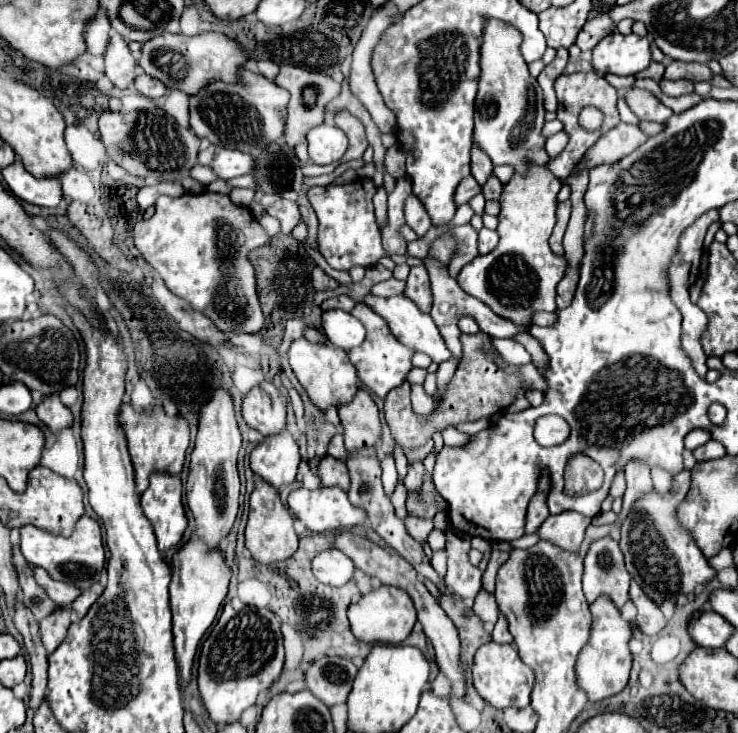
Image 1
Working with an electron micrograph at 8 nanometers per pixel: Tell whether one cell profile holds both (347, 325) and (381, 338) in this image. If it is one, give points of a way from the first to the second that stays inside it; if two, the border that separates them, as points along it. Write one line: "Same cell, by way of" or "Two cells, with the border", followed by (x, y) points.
Two cells, with the border (347, 352), (361, 345), (366, 338), (366, 328), (351, 312)

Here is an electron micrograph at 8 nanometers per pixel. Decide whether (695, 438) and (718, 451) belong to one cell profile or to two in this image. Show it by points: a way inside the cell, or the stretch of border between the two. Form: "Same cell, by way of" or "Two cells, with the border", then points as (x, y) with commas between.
Two cells, with the border (693, 451), (695, 448), (705, 445), (706, 443), (708, 443), (708, 441), (711, 441), (713, 438)

